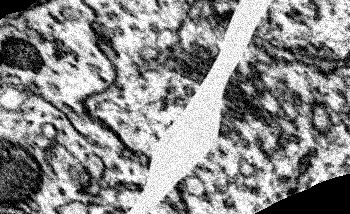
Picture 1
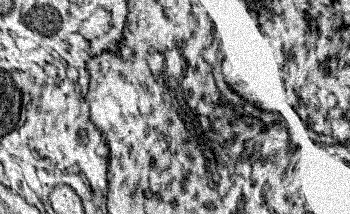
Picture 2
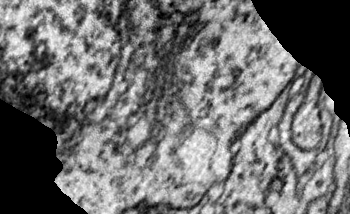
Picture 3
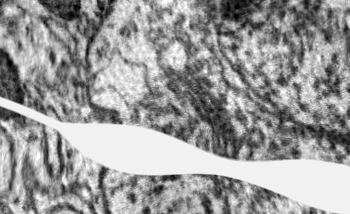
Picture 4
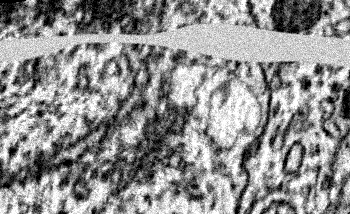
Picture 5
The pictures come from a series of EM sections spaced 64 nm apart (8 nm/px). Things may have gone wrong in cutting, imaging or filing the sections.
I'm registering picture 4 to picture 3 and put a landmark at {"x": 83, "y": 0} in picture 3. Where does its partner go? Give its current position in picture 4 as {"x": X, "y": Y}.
{"x": 319, "y": 92}

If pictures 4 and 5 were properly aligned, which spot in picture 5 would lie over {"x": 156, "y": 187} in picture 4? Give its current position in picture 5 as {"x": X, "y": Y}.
{"x": 190, "y": 193}

